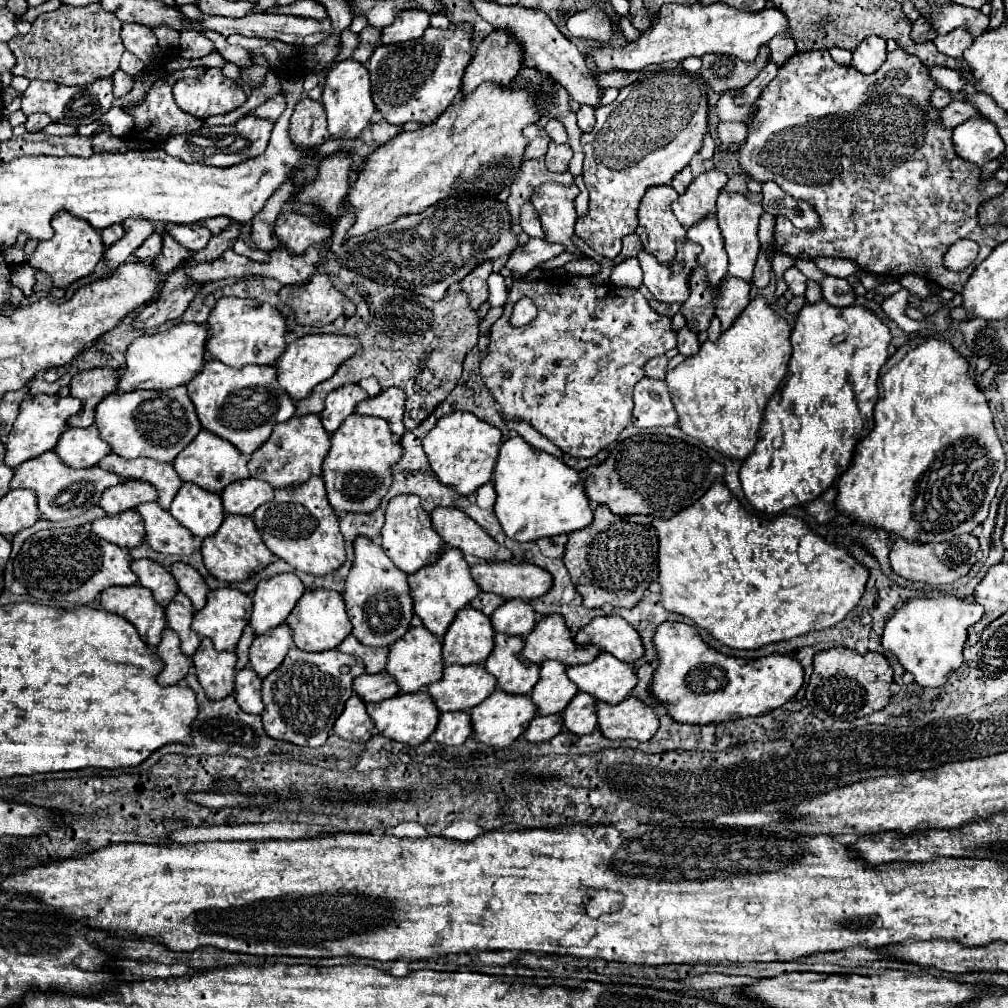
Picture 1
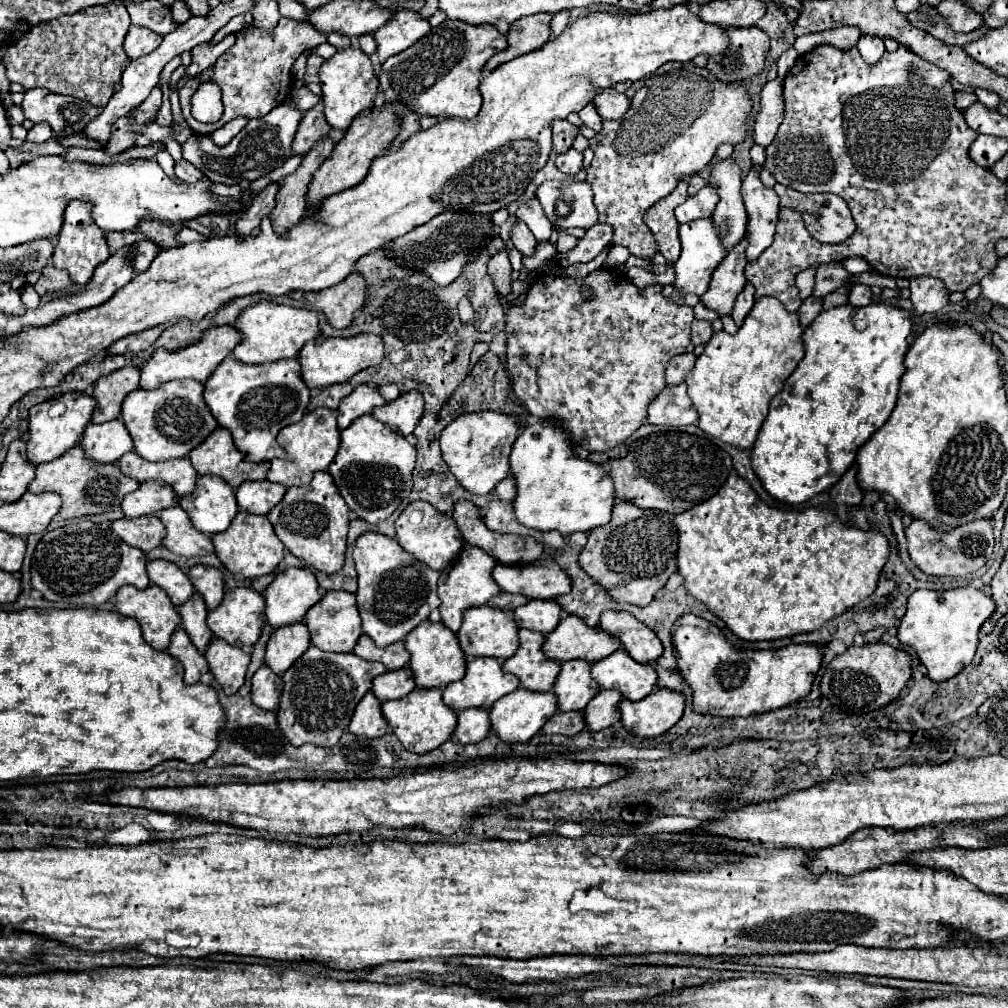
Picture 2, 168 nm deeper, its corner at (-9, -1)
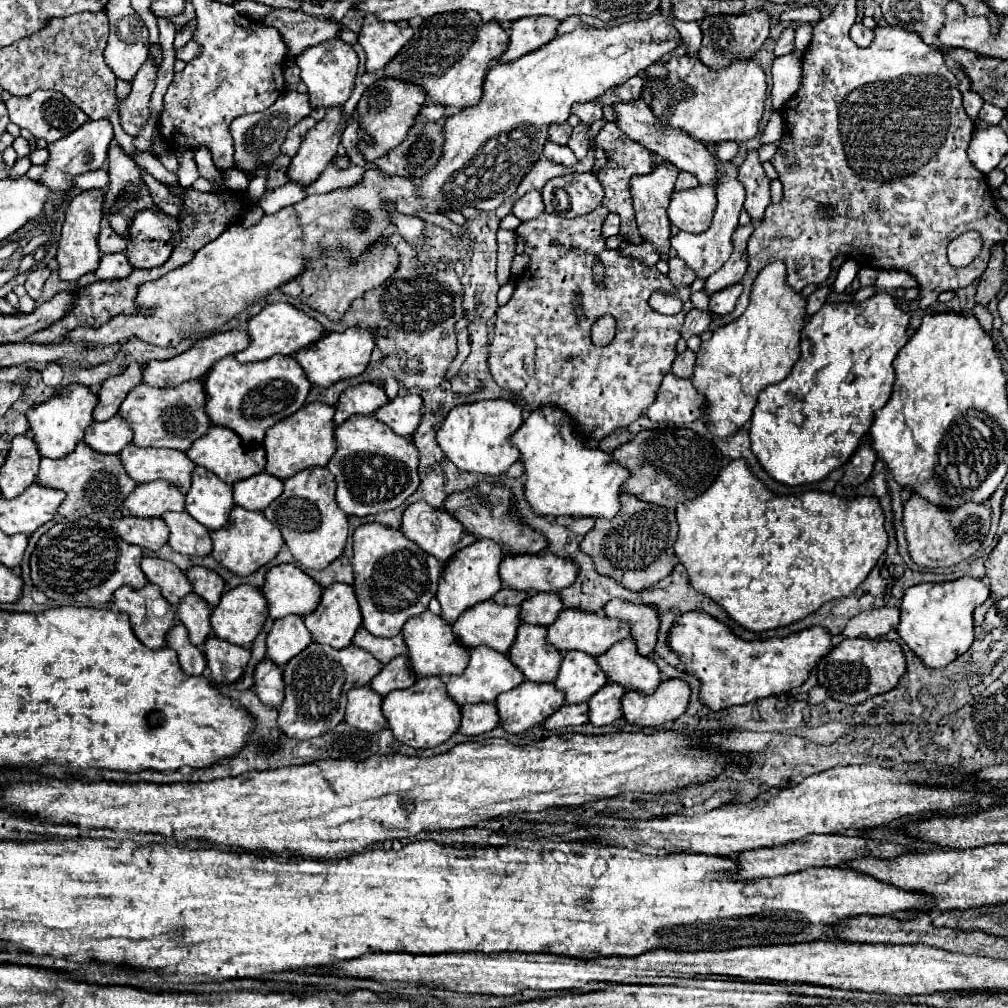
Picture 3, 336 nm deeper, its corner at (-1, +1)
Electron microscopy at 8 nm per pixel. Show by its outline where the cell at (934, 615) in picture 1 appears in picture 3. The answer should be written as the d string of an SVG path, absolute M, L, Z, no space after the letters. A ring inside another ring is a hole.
M962 576L952 582L912 586L902 596L898 634L910 646L910 650L924 660L926 666L944 668L970 648L974 640L972 612L988 596L990 588L982 578L974 576Z

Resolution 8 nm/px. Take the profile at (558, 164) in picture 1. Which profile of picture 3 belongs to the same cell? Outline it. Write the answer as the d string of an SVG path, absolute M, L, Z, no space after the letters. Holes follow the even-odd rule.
M550 140L544 144L544 156L556 164L564 164L564 166L576 164L576 156L568 146L560 146L560 144L550 142Z

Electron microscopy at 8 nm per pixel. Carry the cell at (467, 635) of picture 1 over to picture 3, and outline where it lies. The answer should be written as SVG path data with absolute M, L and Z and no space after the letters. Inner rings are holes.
M494 600L468 608L452 626L458 640L468 646L490 646L508 652L520 626L520 606L500 606Z

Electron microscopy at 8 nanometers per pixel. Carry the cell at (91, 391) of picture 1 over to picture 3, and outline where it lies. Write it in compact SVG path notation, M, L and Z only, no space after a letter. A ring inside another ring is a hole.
M132 362L122 374L108 378L102 384L102 390L98 392L100 400L94 410L94 420L102 422L116 416L120 410L120 404L124 402L124 396L138 384L142 384L142 364L138 362Z

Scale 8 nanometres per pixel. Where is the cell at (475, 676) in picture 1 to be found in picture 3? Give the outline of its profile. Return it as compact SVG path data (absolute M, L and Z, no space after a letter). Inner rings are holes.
M478 646L478 648L472 648L468 668L460 676L450 676L446 682L446 688L452 700L464 706L464 704L476 704L476 702L494 702L498 694L508 692L522 682L524 682L524 674L510 662L506 654L496 652L488 646Z

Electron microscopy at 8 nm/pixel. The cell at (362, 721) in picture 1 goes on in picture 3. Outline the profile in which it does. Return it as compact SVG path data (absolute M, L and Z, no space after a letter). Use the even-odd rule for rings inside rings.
M360 686L348 692L346 718L350 726L366 732L378 732L386 728L386 718L382 714L382 696L370 686Z

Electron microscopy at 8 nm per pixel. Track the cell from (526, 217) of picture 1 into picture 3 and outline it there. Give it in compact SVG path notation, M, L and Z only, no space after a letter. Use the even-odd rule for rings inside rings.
M538 190L526 192L522 198L516 200L512 212L514 212L514 216L518 216L522 222L540 216L540 214L544 212L544 202L542 202L540 192L538 192Z

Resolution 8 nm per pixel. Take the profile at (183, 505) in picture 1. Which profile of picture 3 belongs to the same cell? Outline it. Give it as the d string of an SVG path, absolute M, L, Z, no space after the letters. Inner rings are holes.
M198 466L192 472L192 488L186 494L188 514L208 530L220 530L228 522L232 508L232 484L222 482L218 476Z

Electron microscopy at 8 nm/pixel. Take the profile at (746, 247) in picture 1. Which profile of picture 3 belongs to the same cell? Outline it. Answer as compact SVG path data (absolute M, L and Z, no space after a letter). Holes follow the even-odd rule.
M758 150L748 152L748 156L744 158L744 164L740 166L738 180L746 188L744 210L752 218L762 220L764 218L764 210L770 204L770 178L766 176L766 172L762 168L762 162L758 158Z

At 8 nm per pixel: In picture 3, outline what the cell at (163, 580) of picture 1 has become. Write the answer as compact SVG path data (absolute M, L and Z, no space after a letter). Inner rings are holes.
M144 558L142 560L142 572L146 574L148 582L160 586L162 596L170 602L170 604L178 604L186 594L192 592L192 584L188 582L186 574L176 568L172 562L168 560L160 560L160 558Z

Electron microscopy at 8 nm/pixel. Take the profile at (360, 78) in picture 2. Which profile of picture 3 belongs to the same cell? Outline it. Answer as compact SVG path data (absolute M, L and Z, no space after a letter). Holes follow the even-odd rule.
M332 38L326 42L320 42L308 50L304 50L298 58L296 64L300 68L300 78L308 86L308 94L312 100L312 106L316 110L332 108L332 106L342 106L354 88L354 78L356 78L356 68L358 68L358 56L352 50L350 44L342 42L340 38Z

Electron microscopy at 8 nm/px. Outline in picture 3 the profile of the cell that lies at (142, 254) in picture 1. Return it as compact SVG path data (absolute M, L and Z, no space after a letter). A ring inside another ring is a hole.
M116 252L116 254L102 254L100 258L100 266L94 272L96 280L116 280L116 278L124 278L132 272L132 266L126 260L124 252Z

